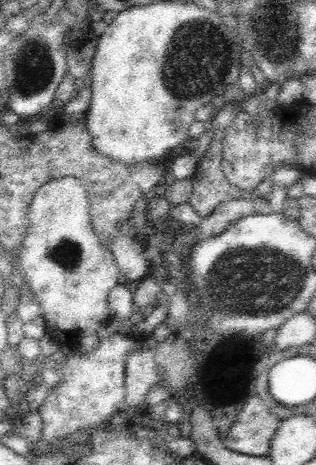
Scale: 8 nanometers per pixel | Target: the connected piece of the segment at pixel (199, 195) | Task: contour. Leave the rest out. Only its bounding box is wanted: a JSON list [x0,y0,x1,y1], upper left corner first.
[188,104,271,218]

